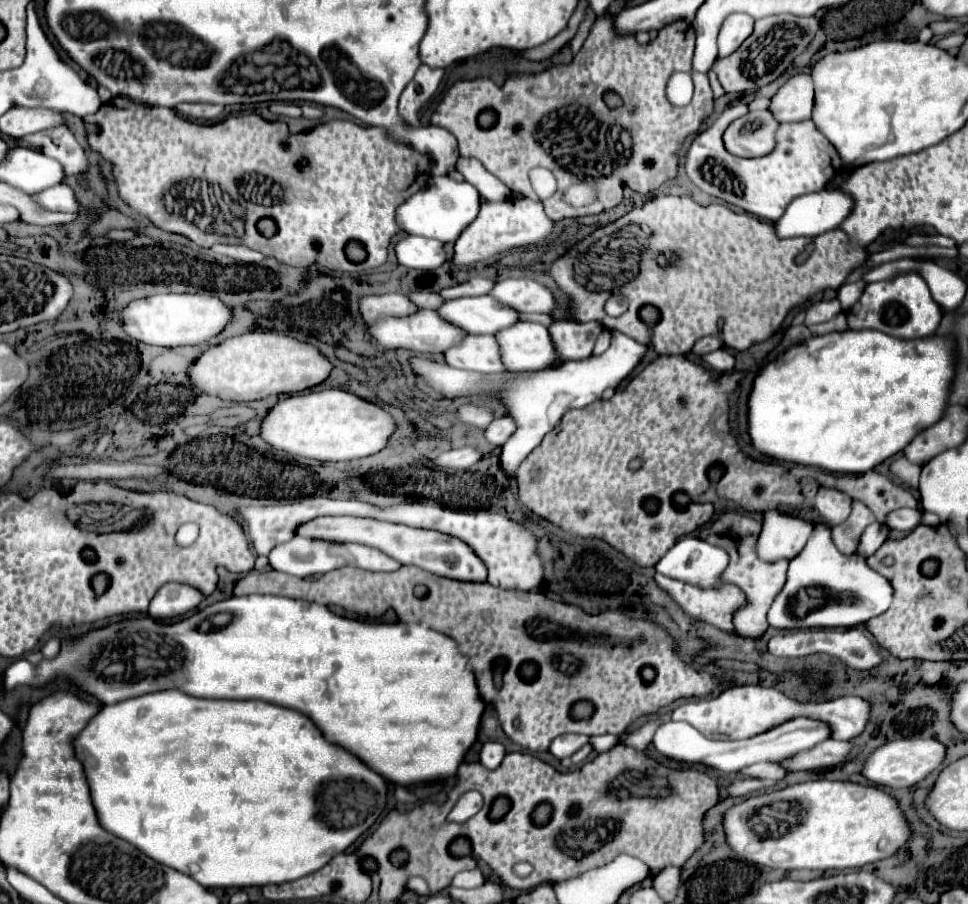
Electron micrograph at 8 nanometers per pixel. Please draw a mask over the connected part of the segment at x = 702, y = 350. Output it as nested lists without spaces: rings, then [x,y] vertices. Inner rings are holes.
[[[703,337],[703,339],[699,339],[691,352],[697,356],[702,356],[711,351],[715,351],[715,349],[721,349],[723,347],[723,343],[721,343],[721,339],[719,337]]]

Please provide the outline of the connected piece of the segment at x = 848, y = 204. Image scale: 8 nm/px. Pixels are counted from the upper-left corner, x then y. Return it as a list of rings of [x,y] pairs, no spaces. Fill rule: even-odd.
[[[827,189],[819,193],[807,193],[797,199],[793,199],[785,211],[785,215],[775,223],[777,235],[779,237],[815,237],[827,231],[837,229],[853,211],[853,199],[851,195],[837,191],[837,189]]]

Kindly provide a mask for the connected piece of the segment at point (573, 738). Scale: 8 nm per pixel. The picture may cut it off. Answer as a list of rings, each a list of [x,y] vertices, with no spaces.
[[[563,735],[552,741],[549,752],[557,759],[563,759],[563,757],[571,757],[585,743],[589,743],[589,737],[585,735]]]

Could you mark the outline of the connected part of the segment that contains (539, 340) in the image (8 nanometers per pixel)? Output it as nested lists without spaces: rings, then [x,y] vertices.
[[[519,321],[515,323],[515,327],[507,327],[499,331],[497,339],[503,351],[503,365],[507,367],[507,371],[541,371],[541,369],[547,369],[559,363],[559,355],[555,351],[553,339],[545,325]]]

